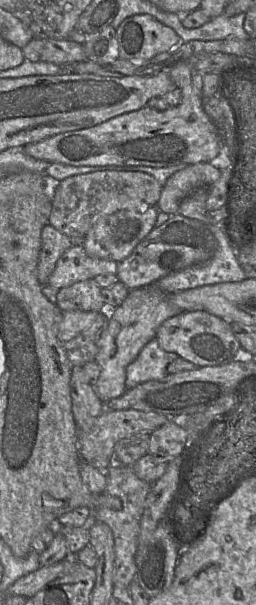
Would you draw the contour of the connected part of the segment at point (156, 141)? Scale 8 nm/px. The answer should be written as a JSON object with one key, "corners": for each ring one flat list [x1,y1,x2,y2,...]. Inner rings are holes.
{"corners":[[178,61,169,68,168,74,181,92,179,105,163,111,145,106,90,128,57,134,28,144,24,146,25,153,49,163,72,166,170,167,215,160,222,150,222,139,204,111,202,94,198,94,192,85,191,67,185,61]]}

